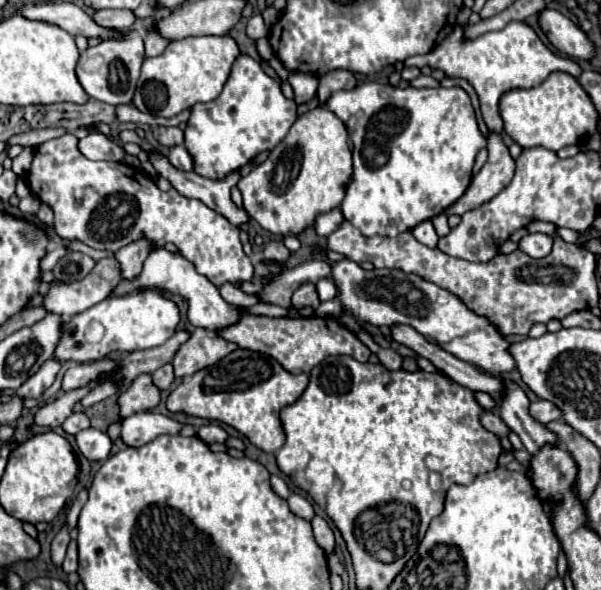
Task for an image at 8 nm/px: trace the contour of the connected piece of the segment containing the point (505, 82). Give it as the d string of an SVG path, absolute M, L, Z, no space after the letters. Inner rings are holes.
M520 21L508 23L500 31L492 31L486 35L480 35L476 39L466 39L464 31L456 27L444 43L440 43L436 49L432 49L428 55L416 55L412 59L404 61L404 67L418 67L422 69L428 65L430 69L440 69L448 77L464 77L480 99L482 117L492 133L504 133L504 123L500 117L500 97L512 89L532 89L538 87L550 73L554 71L566 71L572 77L580 77L582 69L574 59L554 55L534 33L532 27Z

